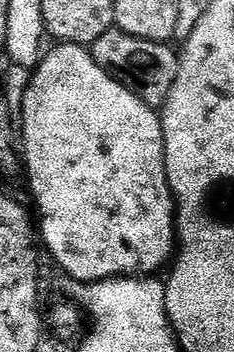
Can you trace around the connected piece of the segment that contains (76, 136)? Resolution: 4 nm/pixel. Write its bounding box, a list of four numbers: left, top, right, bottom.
[21,44,177,284]

